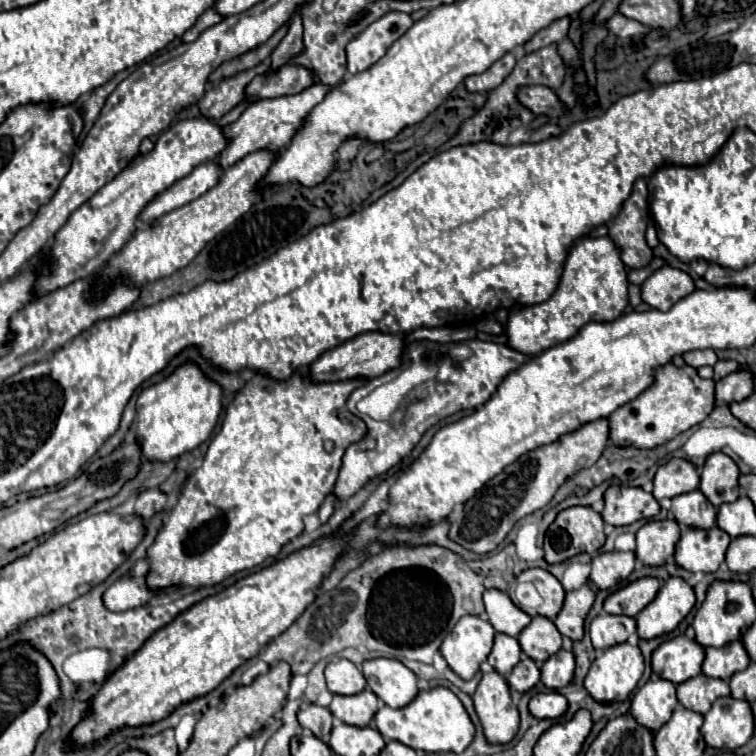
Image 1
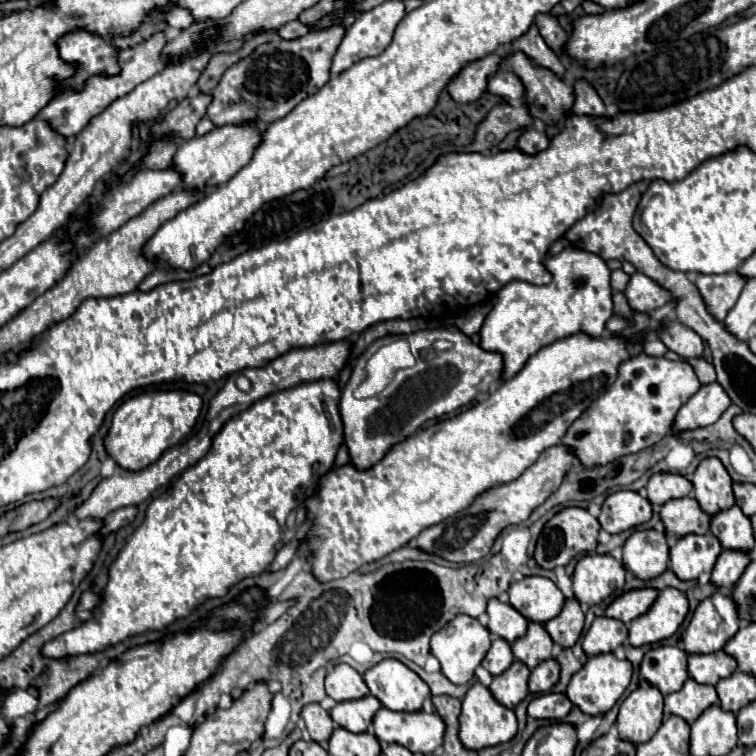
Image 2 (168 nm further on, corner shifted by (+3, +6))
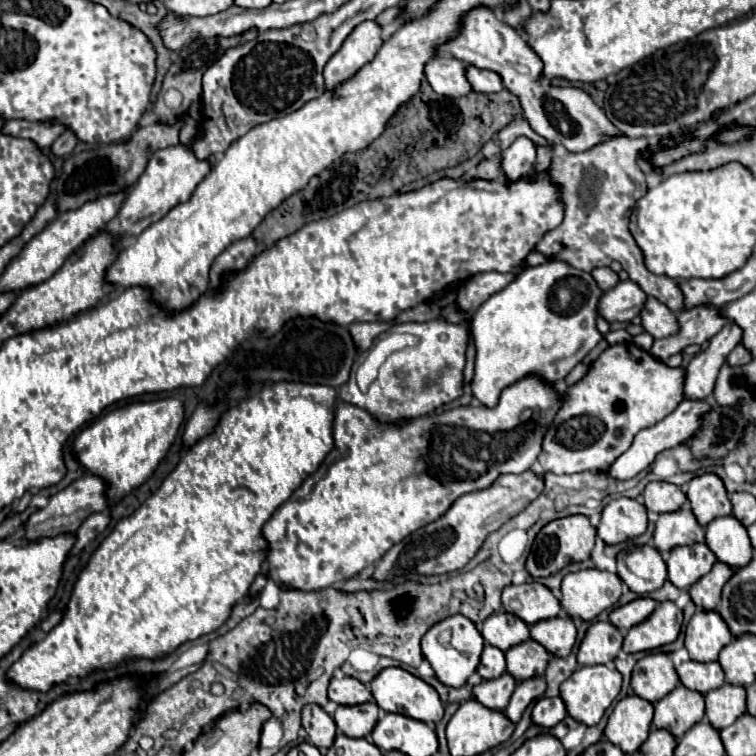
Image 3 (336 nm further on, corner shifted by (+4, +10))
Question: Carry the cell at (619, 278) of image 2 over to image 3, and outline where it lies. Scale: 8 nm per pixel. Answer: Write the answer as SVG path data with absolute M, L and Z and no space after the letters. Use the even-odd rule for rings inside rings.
M595 268L591 274L597 280L599 288L603 288L603 290L611 290L619 282L617 272L613 272L611 268Z

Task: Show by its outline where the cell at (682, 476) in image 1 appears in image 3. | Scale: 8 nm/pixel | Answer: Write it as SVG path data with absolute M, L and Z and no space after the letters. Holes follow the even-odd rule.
M649 482L643 490L643 498L645 498L647 510L657 514L675 512L687 502L685 492L679 486L669 482Z

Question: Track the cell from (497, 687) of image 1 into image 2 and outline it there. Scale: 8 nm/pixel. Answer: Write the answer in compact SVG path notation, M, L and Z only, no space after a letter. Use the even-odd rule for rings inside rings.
M476 682L468 694L462 700L462 712L460 712L460 742L468 750L482 750L488 746L504 744L516 736L518 722L510 708L498 704L488 688L484 688L480 682Z

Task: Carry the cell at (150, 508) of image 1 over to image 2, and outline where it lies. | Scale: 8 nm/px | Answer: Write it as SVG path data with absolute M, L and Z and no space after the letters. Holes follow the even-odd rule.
M124 506L120 510L114 510L112 514L108 514L108 518L102 520L102 530L100 534L110 534L110 532L116 532L118 528L130 524L136 516L136 506Z

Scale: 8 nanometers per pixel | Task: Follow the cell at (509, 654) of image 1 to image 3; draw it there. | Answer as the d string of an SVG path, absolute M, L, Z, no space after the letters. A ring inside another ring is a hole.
M487 644L481 654L481 664L479 664L477 672L483 680L499 678L501 674L505 674L505 654L497 646Z

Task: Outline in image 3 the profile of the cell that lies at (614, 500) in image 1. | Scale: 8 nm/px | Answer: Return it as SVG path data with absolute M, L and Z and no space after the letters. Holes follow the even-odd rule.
M619 496L611 500L601 514L597 534L605 544L619 544L641 536L647 528L647 508L633 498Z

